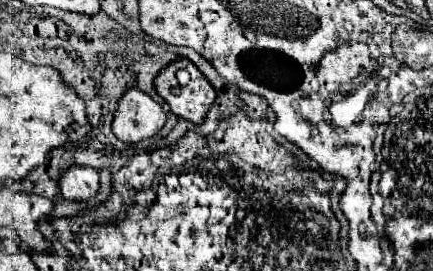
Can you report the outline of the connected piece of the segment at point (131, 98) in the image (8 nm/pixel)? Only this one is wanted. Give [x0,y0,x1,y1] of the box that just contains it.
[112,90,166,142]

